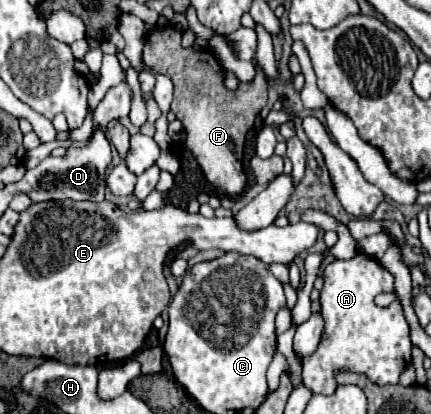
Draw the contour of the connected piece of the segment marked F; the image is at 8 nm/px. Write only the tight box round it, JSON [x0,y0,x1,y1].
[143,26,267,196]

